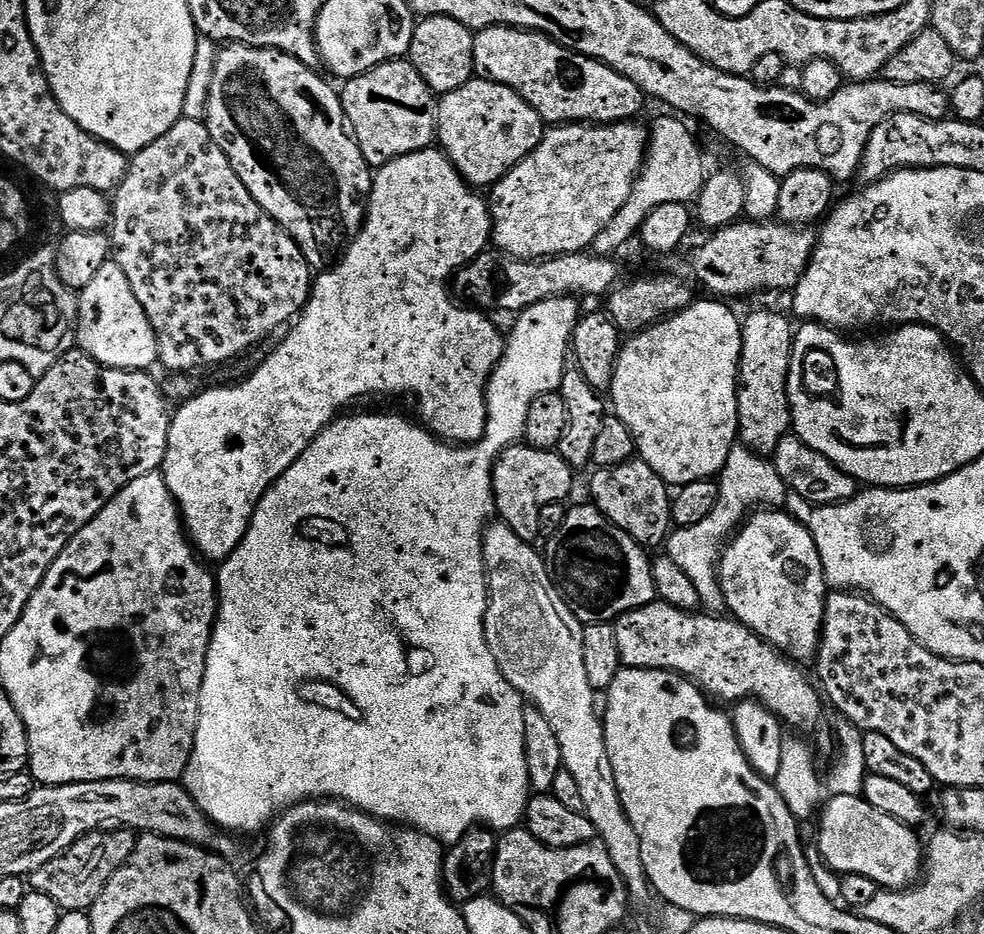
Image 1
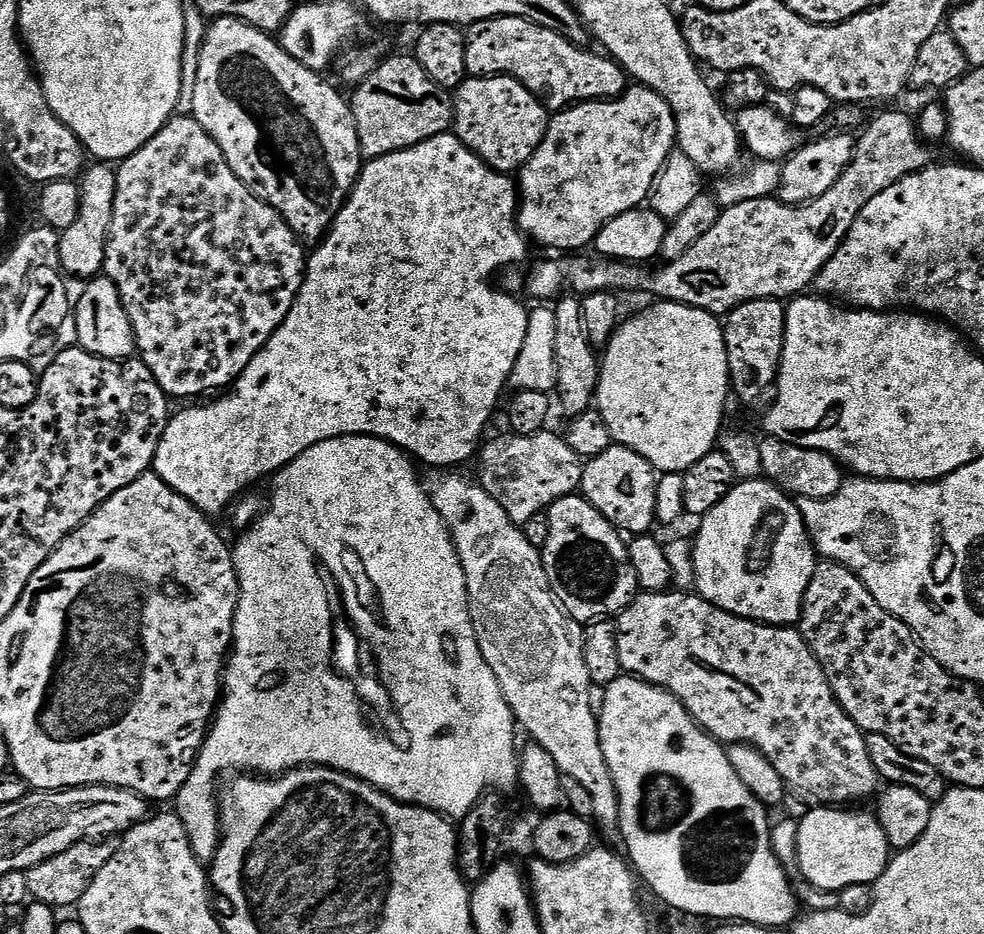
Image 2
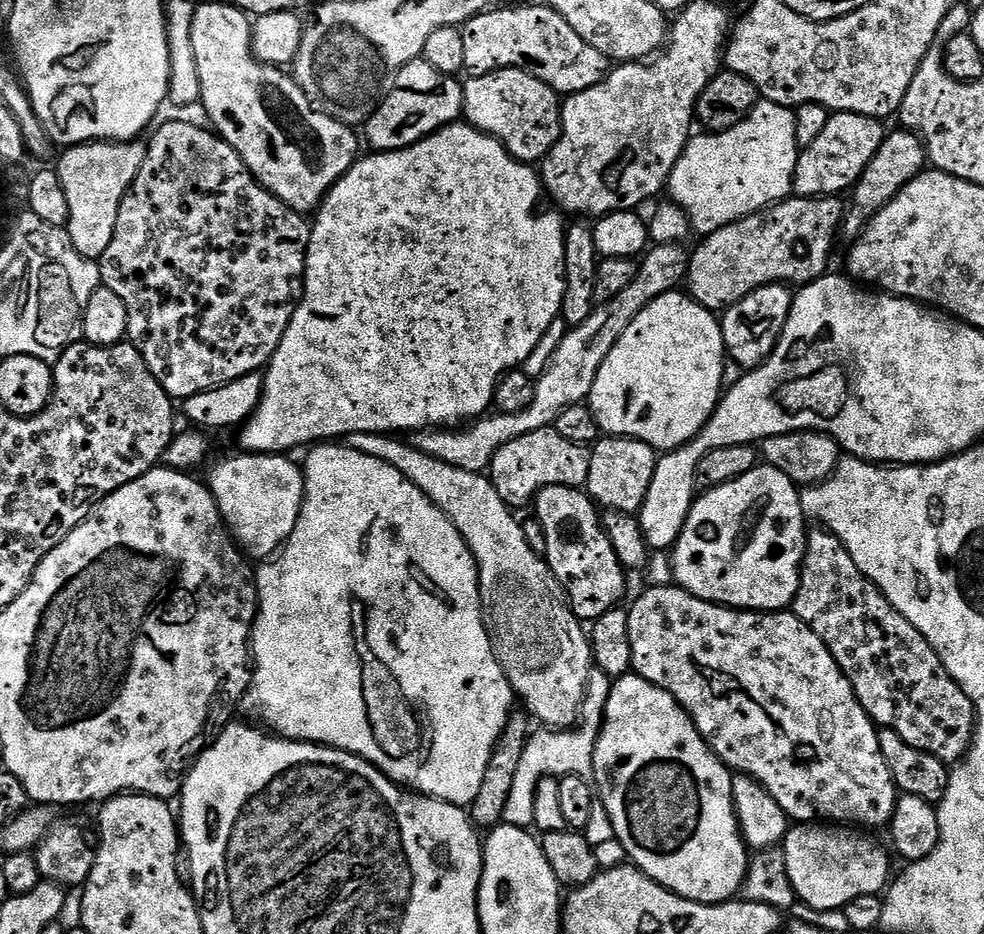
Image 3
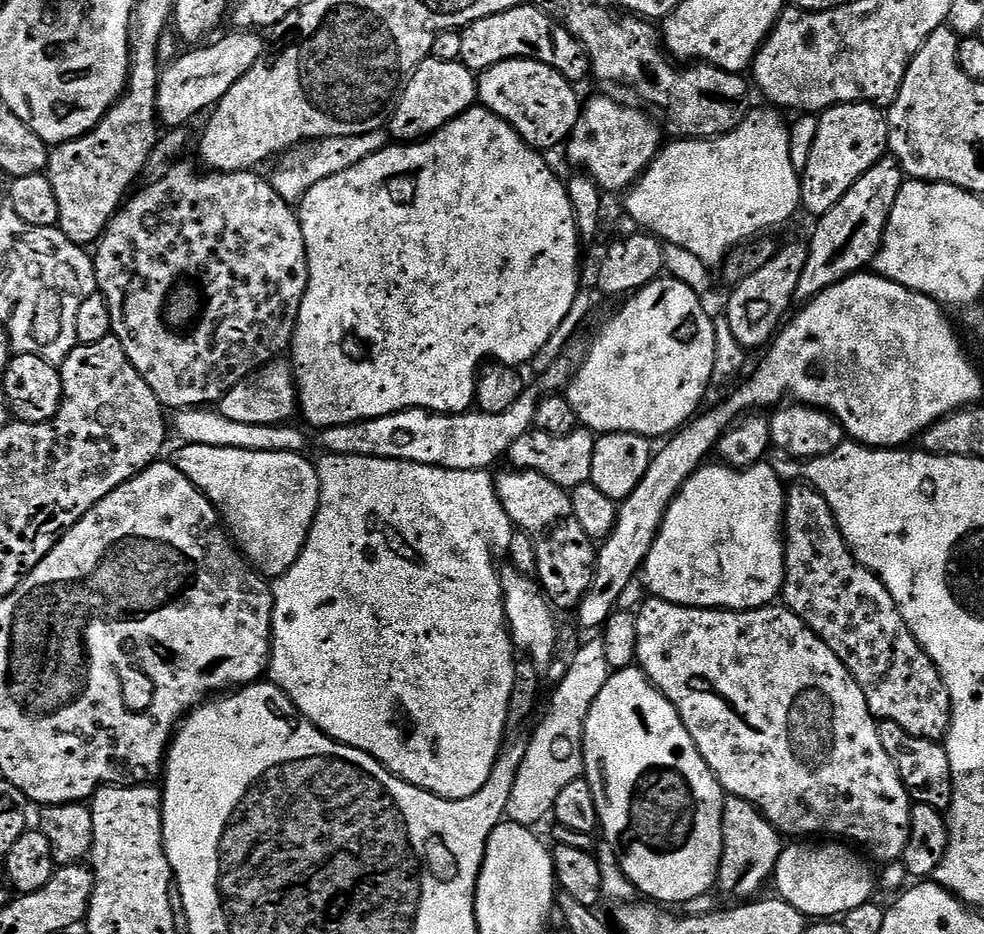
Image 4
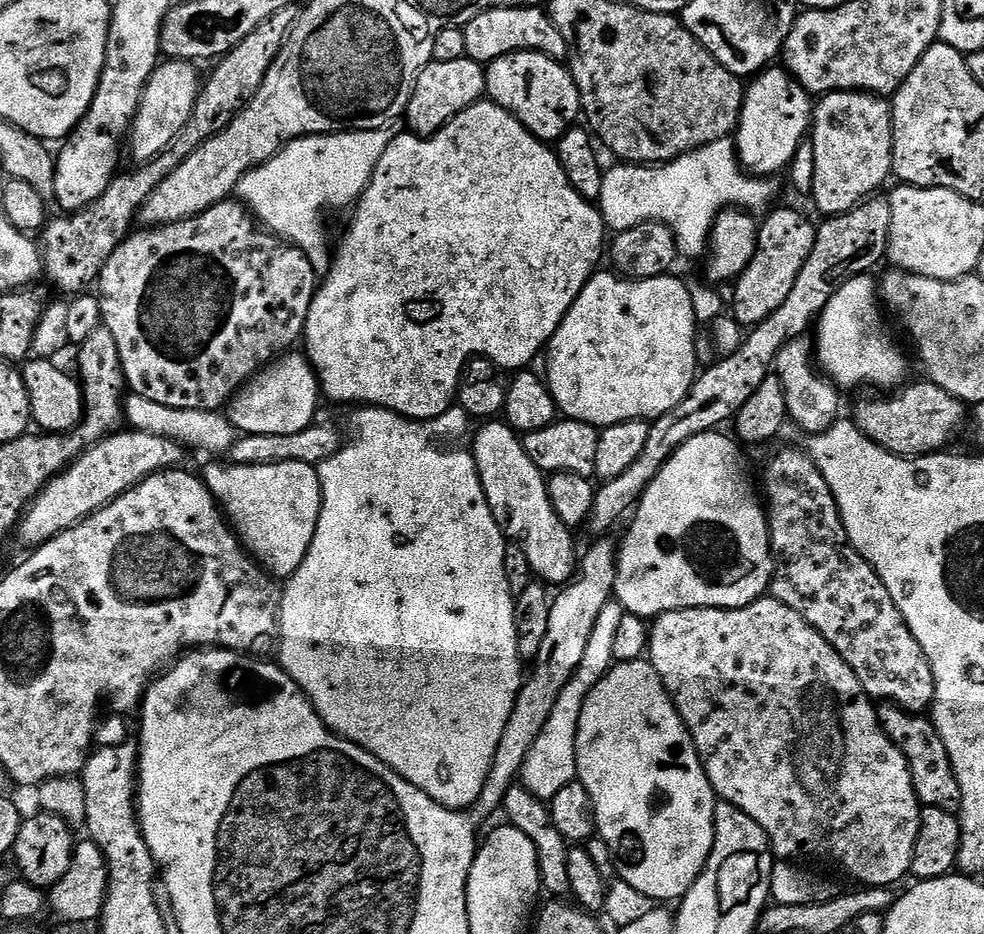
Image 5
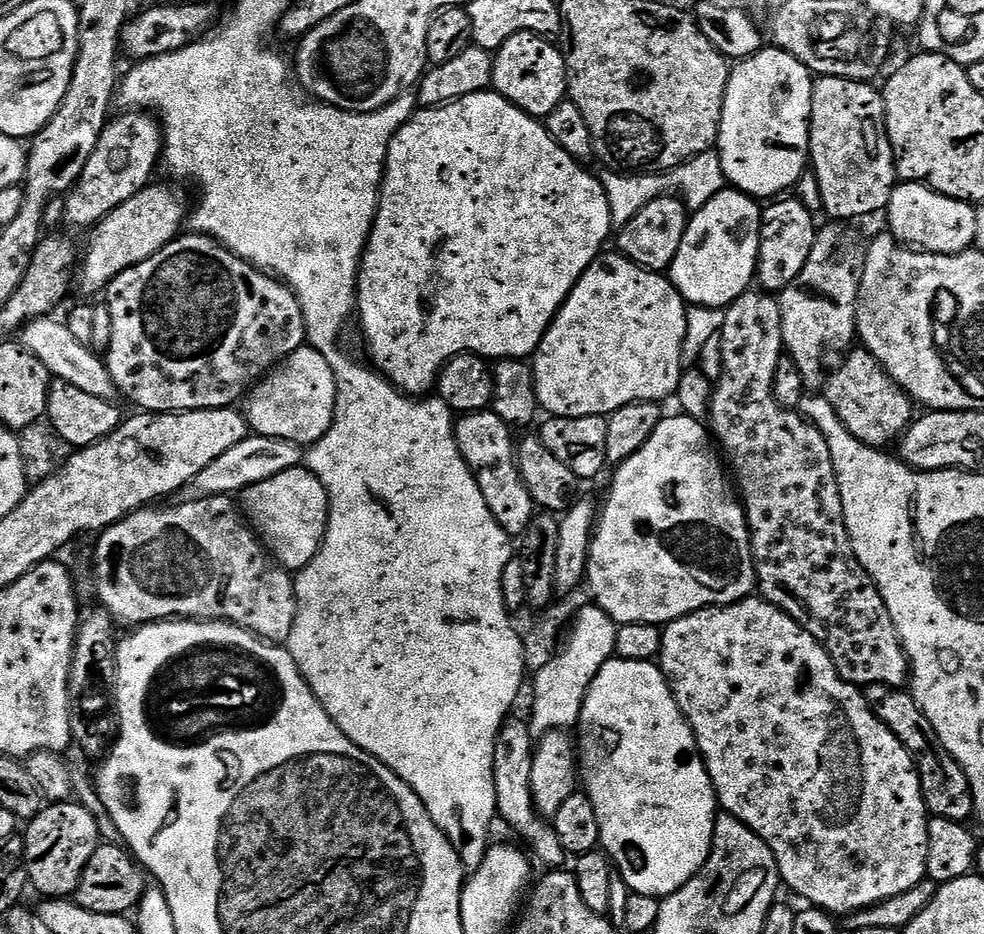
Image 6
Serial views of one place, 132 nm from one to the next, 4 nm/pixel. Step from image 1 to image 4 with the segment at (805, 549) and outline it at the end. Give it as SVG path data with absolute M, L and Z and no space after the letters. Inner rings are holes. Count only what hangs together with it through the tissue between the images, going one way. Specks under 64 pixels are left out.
M708 462L684 483L682 490L674 498L672 505L666 510L666 518L662 522L660 532L656 536L654 546L650 546L650 554L644 560L642 579L645 589L655 599L681 604L687 608L718 608L721 610L751 610L766 608L772 600L781 595L784 587L784 494L785 481L772 468L771 463L761 462L752 468L737 470L719 462Z

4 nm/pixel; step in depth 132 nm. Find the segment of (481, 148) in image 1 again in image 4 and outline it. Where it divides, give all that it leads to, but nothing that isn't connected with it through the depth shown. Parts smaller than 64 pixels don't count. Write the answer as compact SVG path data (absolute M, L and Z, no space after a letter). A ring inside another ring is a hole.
M507 60L490 66L478 76L478 100L483 107L502 118L531 148L545 150L556 148L571 136L580 117L582 100L576 97L573 81L566 79L558 70L537 60Z

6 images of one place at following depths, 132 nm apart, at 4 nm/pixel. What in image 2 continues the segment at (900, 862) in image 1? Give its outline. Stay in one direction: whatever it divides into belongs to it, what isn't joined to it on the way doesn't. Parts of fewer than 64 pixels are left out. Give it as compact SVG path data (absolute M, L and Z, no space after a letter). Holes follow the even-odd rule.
M816 806L813 807L813 809L813 812L812 809L805 811L804 815L799 817L798 824L800 824L800 829L796 832L796 860L800 863L801 874L809 880L809 885L811 885L812 888L817 888L823 892L834 892L837 894L846 886L854 886L855 884L875 885L876 879L886 870L886 866L890 859L890 845L886 834L882 830L880 821L876 819L871 811L852 812L856 810L853 810L848 806Z

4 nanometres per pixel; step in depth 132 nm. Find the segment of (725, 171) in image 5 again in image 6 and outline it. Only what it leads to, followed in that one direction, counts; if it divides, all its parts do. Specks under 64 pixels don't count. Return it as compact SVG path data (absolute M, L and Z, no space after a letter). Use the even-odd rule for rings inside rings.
M716 150L698 154L687 164L679 164L672 171L663 174L629 174L611 170L603 174L605 176L602 176L602 183L606 190L606 202L610 202L610 218L612 227L616 230L624 228L626 222L630 222L630 218L634 218L634 214L642 210L642 206L654 202L654 198L659 196L673 192L683 199L689 209L695 210L706 206L706 202L710 202L714 194L725 191L726 188L720 154Z

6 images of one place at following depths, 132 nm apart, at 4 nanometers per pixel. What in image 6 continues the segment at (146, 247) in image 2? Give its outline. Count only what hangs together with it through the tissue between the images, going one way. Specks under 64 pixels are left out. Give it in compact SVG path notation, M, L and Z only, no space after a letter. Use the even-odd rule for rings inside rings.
M181 234L177 236L176 239L171 240L170 243L168 243L167 246L162 250L158 250L158 254L154 254L150 258L146 258L146 262L138 262L138 266L128 268L122 274L118 274L118 278L114 278L110 283L108 283L106 295L108 295L106 307L108 313L110 314L110 318L112 319L112 337L110 338L110 346L108 347L106 353L106 363L108 365L108 369L110 370L110 378L114 378L117 393L119 393L121 397L125 396L130 403L137 404L137 409L145 412L197 412L198 410L210 410L211 408L230 408L239 405L239 400L241 403L241 401L247 397L253 385L263 380L264 377L267 376L268 373L280 363L280 361L284 360L290 354L294 354L294 350L305 347L306 337L308 335L308 331L304 325L302 306L298 302L298 298L292 293L291 288L289 288L287 284L281 282L279 279L277 279L277 277L256 268L252 264L248 264L244 259L242 259L242 257L234 255L225 244L218 243L218 241L216 241L216 239L214 239L212 236L205 236L203 234Z

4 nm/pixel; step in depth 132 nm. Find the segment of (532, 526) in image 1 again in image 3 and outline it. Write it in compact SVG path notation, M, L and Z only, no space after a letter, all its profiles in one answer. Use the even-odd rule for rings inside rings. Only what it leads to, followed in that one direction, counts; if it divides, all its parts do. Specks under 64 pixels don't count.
M555 427L534 430L534 434L522 434L522 438L514 438L514 442L506 442L502 450L498 450L492 459L490 469L490 479L494 490L502 497L502 502L506 502L509 508L519 510L519 508L529 507L530 502L535 501L536 495L546 486L566 486L567 488L583 489L588 483L590 474L591 451L585 445L566 442L562 434L558 434Z

